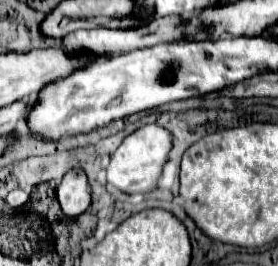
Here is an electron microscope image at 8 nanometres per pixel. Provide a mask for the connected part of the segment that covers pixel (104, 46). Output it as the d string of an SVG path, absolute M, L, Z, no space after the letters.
M91 29L91 31L75 31L63 39L63 49L67 53L77 53L81 49L89 49L95 53L121 53L127 49L135 49L141 45L141 29Z

